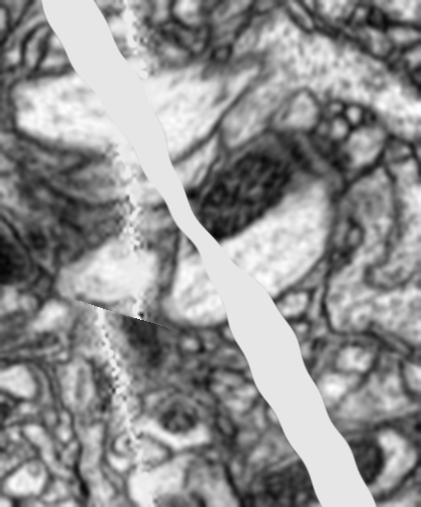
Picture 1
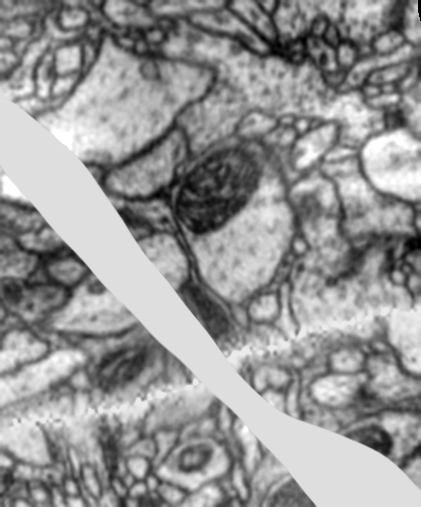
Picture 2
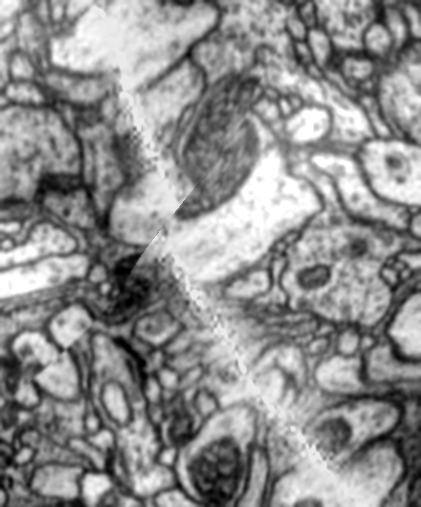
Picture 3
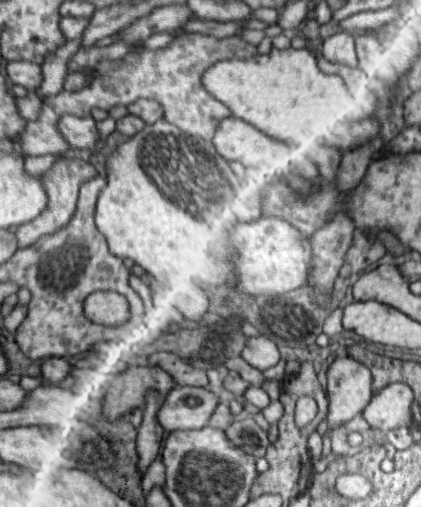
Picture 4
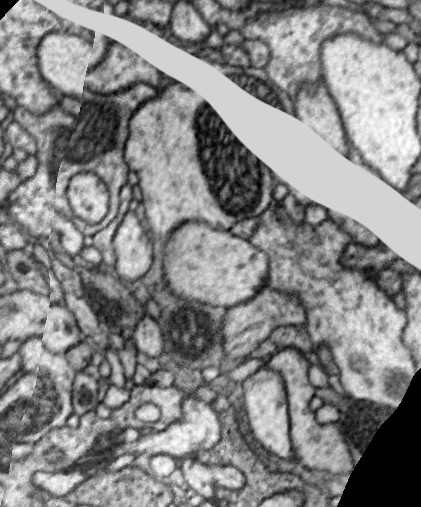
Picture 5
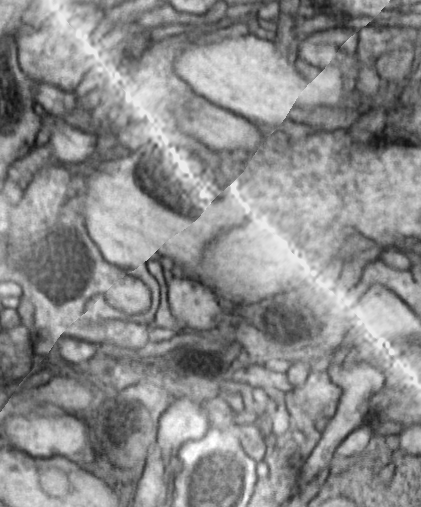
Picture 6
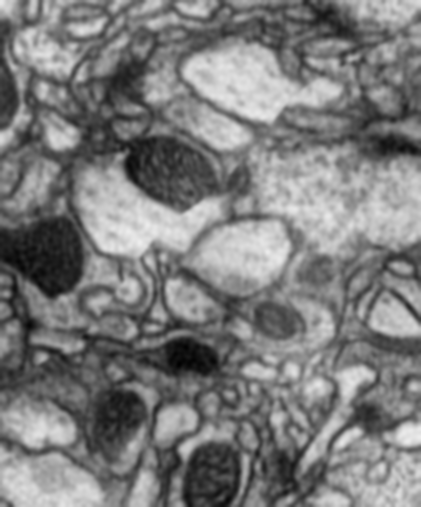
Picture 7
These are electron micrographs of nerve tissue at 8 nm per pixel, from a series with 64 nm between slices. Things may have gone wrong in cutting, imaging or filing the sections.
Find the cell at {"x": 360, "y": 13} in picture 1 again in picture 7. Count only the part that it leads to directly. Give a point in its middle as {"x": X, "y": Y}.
{"x": 71, "y": 12}

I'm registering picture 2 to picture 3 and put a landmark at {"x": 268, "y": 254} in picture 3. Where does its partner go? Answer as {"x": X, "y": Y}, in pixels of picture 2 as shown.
{"x": 275, "y": 275}

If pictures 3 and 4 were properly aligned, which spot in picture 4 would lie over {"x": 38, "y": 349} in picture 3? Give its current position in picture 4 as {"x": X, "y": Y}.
{"x": 391, "y": 400}

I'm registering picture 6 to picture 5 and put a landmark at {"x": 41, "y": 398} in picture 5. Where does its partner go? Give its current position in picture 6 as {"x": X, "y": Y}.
{"x": 222, "y": 475}

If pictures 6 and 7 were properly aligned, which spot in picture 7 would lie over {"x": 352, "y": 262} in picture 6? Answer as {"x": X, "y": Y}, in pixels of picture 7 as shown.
{"x": 359, "y": 269}

